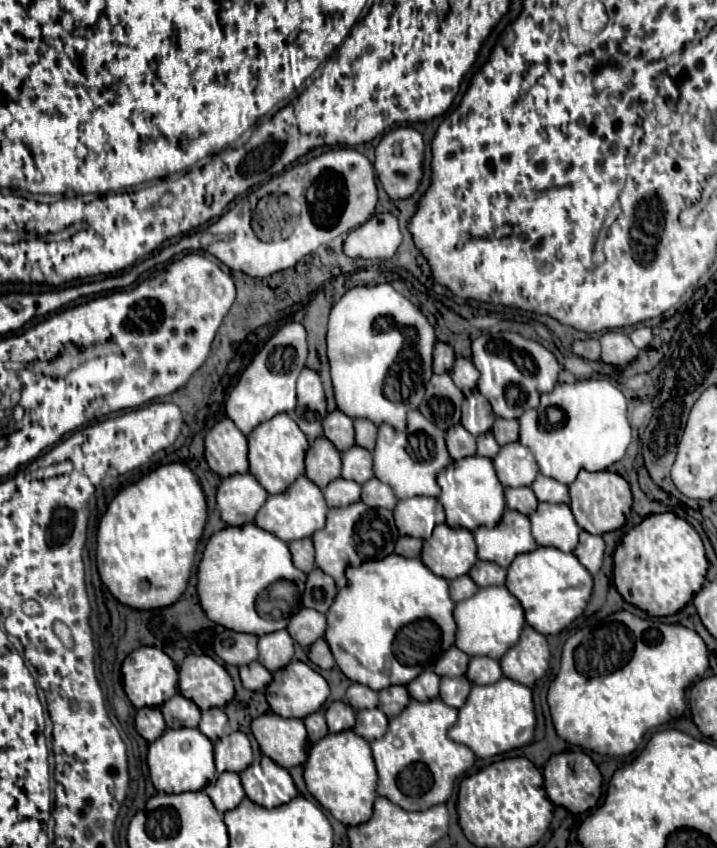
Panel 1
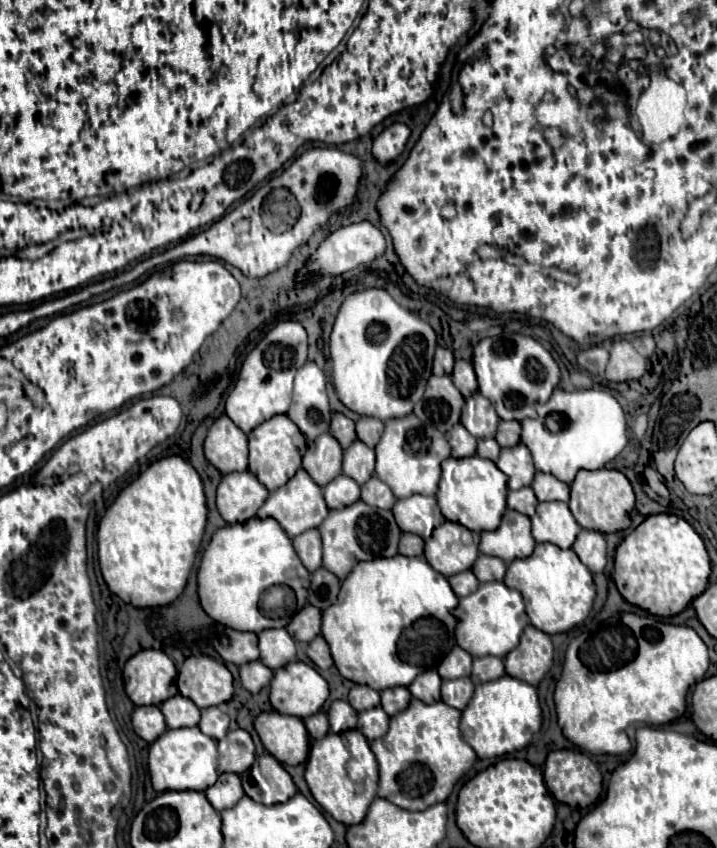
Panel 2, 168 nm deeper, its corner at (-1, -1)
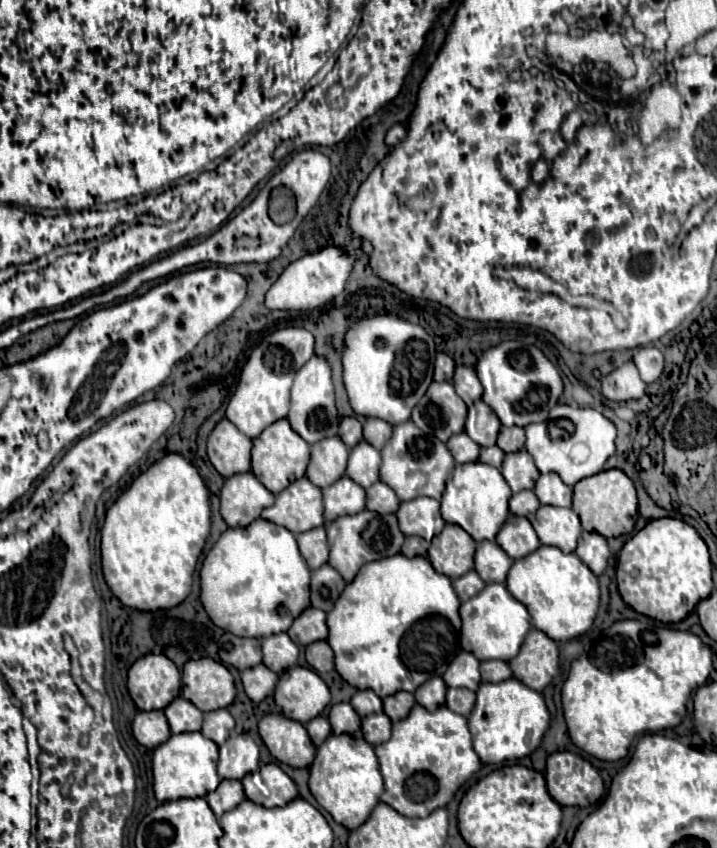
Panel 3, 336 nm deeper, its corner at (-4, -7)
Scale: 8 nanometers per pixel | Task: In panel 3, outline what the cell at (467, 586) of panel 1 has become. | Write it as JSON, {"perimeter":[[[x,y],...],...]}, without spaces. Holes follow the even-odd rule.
{"perimeter":[[[470,570],[468,574],[452,580],[452,586],[454,586],[458,598],[464,602],[466,598],[472,598],[474,594],[478,594],[486,586],[486,582],[482,582],[482,578],[478,576],[476,570]]]}

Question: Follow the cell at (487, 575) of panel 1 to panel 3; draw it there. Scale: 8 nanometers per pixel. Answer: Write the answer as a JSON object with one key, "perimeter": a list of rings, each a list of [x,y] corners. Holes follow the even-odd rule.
{"perimeter":[[[480,542],[474,554],[474,568],[484,582],[504,582],[512,558],[496,542]]]}

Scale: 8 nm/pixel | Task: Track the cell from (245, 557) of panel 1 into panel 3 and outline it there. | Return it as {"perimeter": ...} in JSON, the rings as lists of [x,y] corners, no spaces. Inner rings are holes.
{"perimeter":[[[258,518],[246,528],[228,528],[212,546],[200,570],[200,600],[210,620],[222,630],[242,638],[266,638],[270,634],[286,632],[292,620],[310,606],[310,580],[310,568],[298,550],[294,534],[278,524]]]}

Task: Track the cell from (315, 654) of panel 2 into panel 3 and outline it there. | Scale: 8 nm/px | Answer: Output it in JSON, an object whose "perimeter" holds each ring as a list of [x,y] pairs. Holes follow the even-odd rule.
{"perimeter":[[[324,640],[312,642],[310,646],[306,646],[306,662],[316,672],[330,672],[334,670],[334,652]]]}

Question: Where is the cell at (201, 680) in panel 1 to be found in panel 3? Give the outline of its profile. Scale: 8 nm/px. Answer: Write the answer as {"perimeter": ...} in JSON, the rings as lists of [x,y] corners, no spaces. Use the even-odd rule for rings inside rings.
{"perimeter":[[[212,658],[188,660],[182,670],[182,694],[202,712],[226,708],[236,696],[232,674]]]}

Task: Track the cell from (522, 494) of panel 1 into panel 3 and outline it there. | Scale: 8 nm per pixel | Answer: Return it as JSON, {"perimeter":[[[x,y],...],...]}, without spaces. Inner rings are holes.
{"perimeter":[[[522,490],[518,494],[512,494],[510,498],[510,512],[516,516],[524,516],[532,520],[538,508],[540,508],[540,502],[532,490]]]}

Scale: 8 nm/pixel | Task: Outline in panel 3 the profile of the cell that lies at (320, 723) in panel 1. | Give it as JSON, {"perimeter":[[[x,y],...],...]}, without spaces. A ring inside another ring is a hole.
{"perimeter":[[[318,716],[306,724],[306,730],[316,746],[320,746],[330,736],[330,722],[324,716]]]}

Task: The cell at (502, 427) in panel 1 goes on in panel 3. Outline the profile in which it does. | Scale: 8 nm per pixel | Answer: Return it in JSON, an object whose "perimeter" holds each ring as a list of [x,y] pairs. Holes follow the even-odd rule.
{"perimeter":[[[502,426],[500,434],[498,434],[498,446],[504,450],[504,452],[518,452],[524,448],[524,428],[520,426],[512,426],[512,428],[506,428]]]}

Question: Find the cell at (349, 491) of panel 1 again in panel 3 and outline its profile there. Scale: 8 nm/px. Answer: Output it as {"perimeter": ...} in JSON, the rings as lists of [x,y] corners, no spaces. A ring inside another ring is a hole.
{"perimeter":[[[342,476],[338,482],[334,482],[322,492],[324,492],[326,522],[332,522],[342,514],[358,514],[358,510],[364,510],[366,492],[348,476]]]}

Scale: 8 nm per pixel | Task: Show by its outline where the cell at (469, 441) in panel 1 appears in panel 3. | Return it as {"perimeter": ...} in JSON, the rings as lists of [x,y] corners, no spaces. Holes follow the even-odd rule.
{"perimeter":[[[454,434],[448,440],[448,450],[452,452],[456,464],[468,464],[468,462],[476,462],[478,454],[480,454],[480,446],[466,434]]]}

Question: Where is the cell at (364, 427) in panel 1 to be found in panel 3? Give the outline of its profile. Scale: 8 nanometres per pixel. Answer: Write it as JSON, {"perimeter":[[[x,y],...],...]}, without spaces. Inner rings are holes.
{"perimeter":[[[368,418],[364,422],[364,440],[378,450],[382,450],[382,446],[390,440],[390,434],[392,434],[392,426],[386,420]]]}

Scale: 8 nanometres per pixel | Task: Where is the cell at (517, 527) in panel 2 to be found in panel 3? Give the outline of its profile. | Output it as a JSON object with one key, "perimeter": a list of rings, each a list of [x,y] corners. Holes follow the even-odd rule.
{"perimeter":[[[514,514],[508,516],[502,530],[496,534],[496,542],[514,560],[524,558],[526,554],[534,552],[540,546],[540,540],[538,540],[532,524],[526,518],[520,518]]]}

